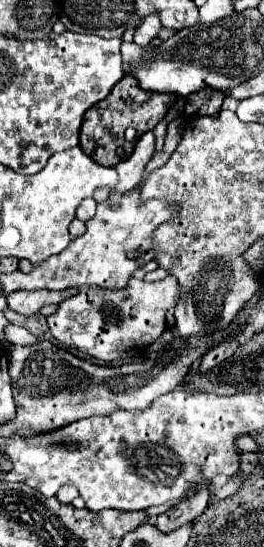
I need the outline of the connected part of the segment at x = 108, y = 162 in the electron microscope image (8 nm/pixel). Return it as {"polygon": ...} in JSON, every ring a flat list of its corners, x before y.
{"polygon":[[125,76,105,100,101,100,99,104,95,104,85,112,85,120,81,126,81,140,79,140,83,152,103,166,115,166,121,160,127,160,135,148,135,140,125,140,125,130,131,126,139,132,137,136,153,130,157,122,165,116,165,112,169,112,173,100,175,100,173,94,145,92,131,76]]}

